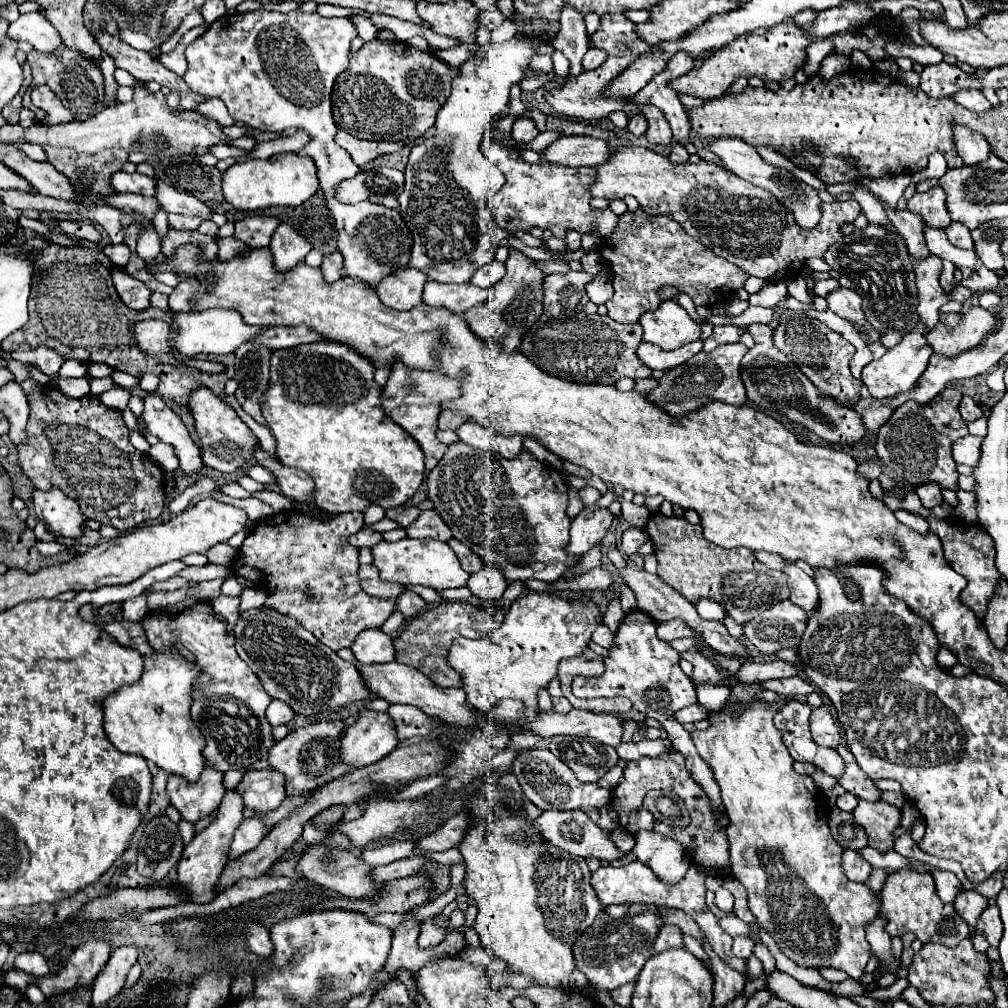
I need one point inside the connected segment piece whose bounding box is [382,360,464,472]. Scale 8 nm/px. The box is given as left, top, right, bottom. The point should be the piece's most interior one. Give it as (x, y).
(410, 398)

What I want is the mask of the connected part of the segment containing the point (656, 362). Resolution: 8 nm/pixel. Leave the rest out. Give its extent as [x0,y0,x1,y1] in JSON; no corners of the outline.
[638,340,702,372]

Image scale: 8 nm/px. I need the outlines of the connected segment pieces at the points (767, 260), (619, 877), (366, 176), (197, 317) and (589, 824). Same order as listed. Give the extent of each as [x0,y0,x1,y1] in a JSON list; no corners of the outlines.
[[592,146,862,282],[592,862,750,982],[336,166,404,208],[172,308,264,356],[534,810,624,862]]

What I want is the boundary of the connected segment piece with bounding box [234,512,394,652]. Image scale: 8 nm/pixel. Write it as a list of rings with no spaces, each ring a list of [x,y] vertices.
[[[294,512],[274,514],[246,536],[238,550],[234,574],[262,586],[268,594],[268,608],[300,620],[322,644],[338,652],[348,648],[362,630],[382,626],[394,612],[394,600],[372,598],[358,582],[358,550],[348,544],[348,536],[362,526],[360,512],[332,518],[310,518]]]

